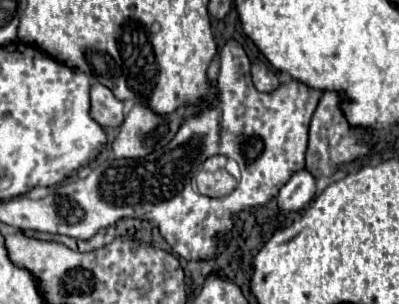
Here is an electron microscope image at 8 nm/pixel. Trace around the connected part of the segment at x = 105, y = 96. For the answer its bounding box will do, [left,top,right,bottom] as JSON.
[90,82,124,128]

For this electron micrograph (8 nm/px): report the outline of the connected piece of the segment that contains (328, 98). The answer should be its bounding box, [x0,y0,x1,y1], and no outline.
[306,92,368,176]

